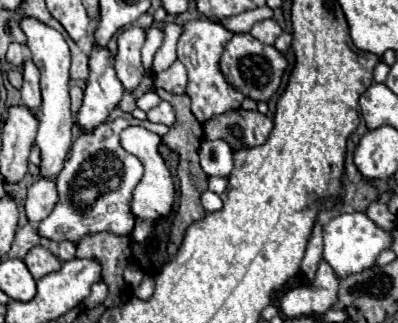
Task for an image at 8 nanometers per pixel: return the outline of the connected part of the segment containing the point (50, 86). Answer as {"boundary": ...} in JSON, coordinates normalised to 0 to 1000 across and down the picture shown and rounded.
{"boundary":[[[60,50],[45,62],[50,93],[65,105],[70,130],[70,155],[80,167],[80,192],[90,198],[90,211],[101,217],[101,266],[106,266],[106,334],[101,334],[101,390],[95,390],[95,421],[90,421],[90,452],[106,471],[106,545],[146,545],[146,533],[156,526],[161,489],[176,464],[181,446],[181,347],[176,347],[176,297],[171,297],[171,217],[176,217],[176,155],[171,136],[161,124],[161,111],[106,74],[101,62],[80,56],[80,50]]]}

